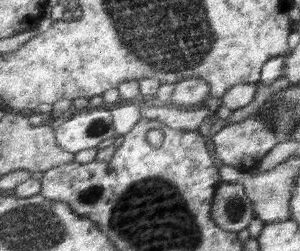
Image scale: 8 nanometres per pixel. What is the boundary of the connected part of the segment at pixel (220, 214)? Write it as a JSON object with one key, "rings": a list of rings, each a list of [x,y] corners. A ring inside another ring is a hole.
{"rings":[[[223,182],[214,197],[213,221],[224,230],[238,233],[255,217],[253,204],[238,183]]]}

